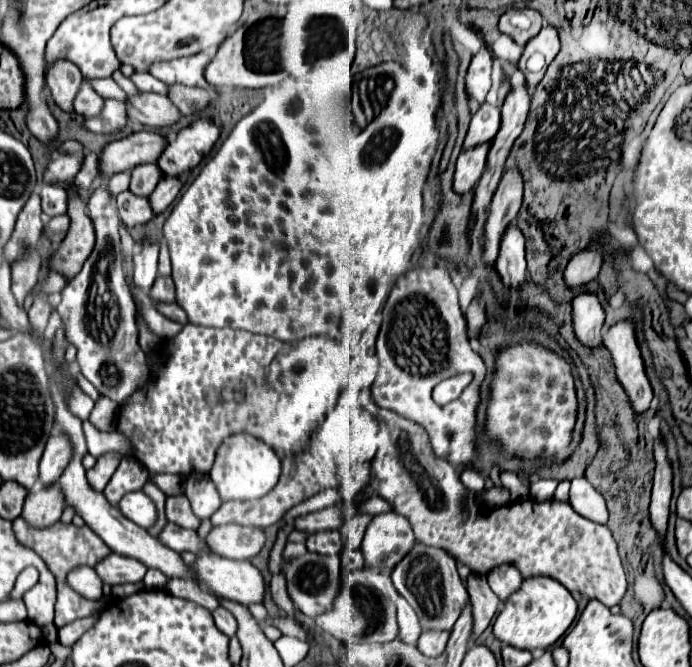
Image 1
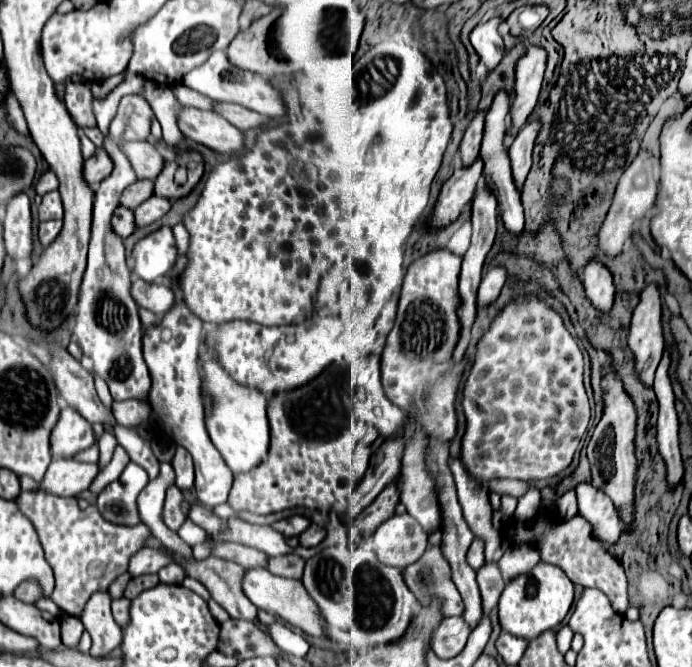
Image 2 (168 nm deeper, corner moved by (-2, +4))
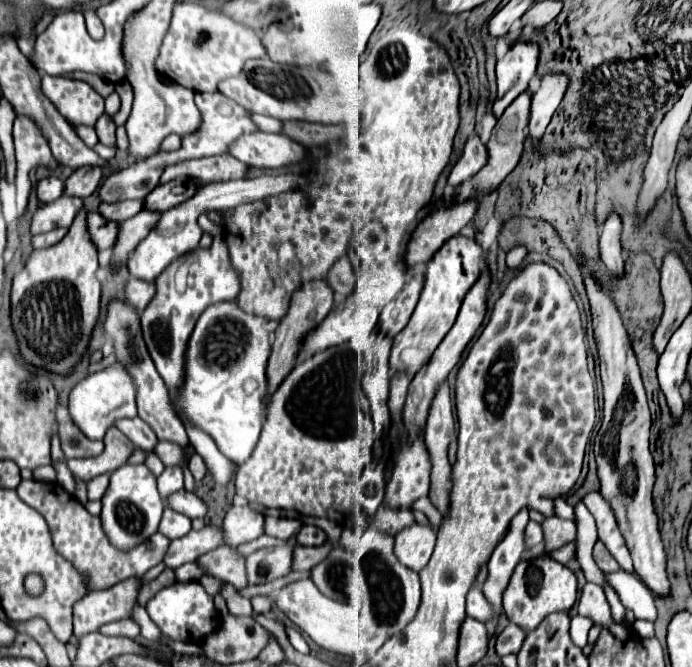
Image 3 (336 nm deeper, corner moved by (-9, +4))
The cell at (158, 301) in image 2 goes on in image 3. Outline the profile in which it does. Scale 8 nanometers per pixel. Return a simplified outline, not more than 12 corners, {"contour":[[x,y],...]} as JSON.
{"contour":[[130,278],[126,300],[144,310],[156,296],[154,284]]}

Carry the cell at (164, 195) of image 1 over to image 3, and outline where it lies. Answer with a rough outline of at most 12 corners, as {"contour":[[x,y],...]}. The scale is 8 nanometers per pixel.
{"contour":[[142,210],[120,224],[112,262],[120,264],[158,224],[160,212]]}

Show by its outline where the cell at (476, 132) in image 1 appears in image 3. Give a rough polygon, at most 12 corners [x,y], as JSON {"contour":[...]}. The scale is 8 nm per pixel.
{"contour":[[478,134],[464,152],[448,176],[450,186],[470,180],[488,162],[488,148]]}

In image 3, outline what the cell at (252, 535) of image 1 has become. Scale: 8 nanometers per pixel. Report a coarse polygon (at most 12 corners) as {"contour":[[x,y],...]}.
{"contour":[[188,490],[172,494],[168,506],[190,520],[206,518],[206,504]]}

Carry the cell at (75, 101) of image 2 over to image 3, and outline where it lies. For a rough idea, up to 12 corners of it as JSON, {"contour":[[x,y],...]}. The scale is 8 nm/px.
{"contour":[[108,114],[94,124],[98,140],[114,146],[116,124]]}

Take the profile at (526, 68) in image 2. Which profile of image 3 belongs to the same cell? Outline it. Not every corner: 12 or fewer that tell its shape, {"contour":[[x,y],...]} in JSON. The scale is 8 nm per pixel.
{"contour":[[522,92],[500,116],[488,164],[452,196],[476,198],[520,160],[532,92]]}

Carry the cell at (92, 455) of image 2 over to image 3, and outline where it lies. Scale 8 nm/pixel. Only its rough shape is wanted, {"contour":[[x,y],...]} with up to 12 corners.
{"contour":[[72,422],[58,424],[66,458],[98,456],[102,440],[88,440]]}

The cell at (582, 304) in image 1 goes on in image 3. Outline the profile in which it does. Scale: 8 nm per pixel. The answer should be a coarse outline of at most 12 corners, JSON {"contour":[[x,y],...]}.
{"contour":[[610,214],[600,234],[600,260],[612,276],[624,274],[622,222]]}

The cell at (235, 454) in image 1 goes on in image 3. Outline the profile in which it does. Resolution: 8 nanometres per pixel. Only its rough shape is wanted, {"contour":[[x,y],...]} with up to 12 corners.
{"contour":[[200,316],[176,406],[238,466],[266,420],[266,320]]}

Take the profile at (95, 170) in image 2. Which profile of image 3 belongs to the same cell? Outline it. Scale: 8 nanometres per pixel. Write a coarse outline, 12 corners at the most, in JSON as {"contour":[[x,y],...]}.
{"contour":[[100,166],[76,168],[64,194],[86,198],[102,182]]}

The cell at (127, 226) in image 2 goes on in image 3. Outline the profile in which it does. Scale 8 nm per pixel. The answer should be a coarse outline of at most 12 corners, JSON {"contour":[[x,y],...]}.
{"contour":[[88,214],[88,232],[96,248],[116,244],[120,224]]}

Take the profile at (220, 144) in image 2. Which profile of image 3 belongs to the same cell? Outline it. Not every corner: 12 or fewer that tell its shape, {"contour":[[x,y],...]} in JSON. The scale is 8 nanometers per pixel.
{"contour":[[262,130],[228,146],[236,160],[282,168],[302,160],[304,148],[284,134]]}

